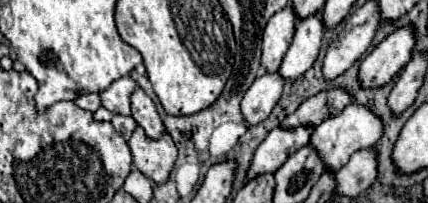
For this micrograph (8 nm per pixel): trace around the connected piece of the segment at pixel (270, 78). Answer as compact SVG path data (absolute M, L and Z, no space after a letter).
M264 73L260 75L244 93L242 99L242 115L246 117L246 121L250 125L256 125L260 121L264 121L270 111L274 109L274 105L278 103L280 95L284 89L284 79L280 77L280 73Z

